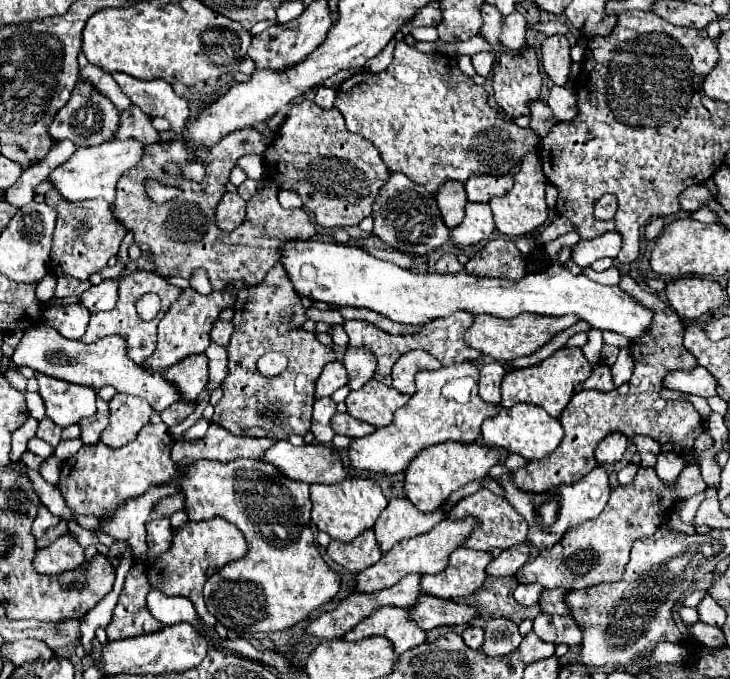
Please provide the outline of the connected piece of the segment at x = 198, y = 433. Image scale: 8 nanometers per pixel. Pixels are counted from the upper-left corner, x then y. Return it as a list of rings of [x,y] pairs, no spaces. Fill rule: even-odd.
[[[200,418],[196,424],[185,432],[181,440],[193,441],[198,440],[198,438],[204,438],[204,434],[206,434],[208,426],[210,426],[210,422],[206,422],[204,418]]]

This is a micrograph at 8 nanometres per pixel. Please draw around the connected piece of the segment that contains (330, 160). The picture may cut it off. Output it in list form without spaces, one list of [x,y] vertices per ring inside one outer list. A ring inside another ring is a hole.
[[[304,100],[290,106],[274,142],[270,142],[264,154],[264,176],[278,188],[298,192],[318,226],[350,228],[370,216],[372,202],[390,178],[390,170],[372,142],[346,128],[340,110],[322,110]]]

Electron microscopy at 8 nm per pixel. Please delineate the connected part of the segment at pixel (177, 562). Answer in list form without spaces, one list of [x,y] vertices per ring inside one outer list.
[[[212,518],[212,520],[202,520],[202,522],[188,522],[184,528],[174,530],[172,546],[148,570],[148,582],[150,582],[150,586],[162,590],[166,596],[184,596],[184,598],[188,598],[194,604],[198,616],[204,620],[204,626],[214,628],[216,618],[206,610],[206,604],[204,604],[204,598],[202,598],[204,582],[212,574],[216,574],[216,570],[226,566],[228,562],[244,558],[246,552],[248,552],[246,538],[240,534],[240,530],[234,524],[230,524],[222,518]]]

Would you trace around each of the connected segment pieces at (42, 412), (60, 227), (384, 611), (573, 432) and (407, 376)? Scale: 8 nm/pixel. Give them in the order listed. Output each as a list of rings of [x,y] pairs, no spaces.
[[[25,392],[24,395],[28,414],[34,416],[36,420],[42,420],[42,418],[46,416],[46,408],[41,396],[38,394],[38,392],[28,393],[27,395]]]
[[[56,190],[46,194],[46,204],[56,210],[56,228],[54,228],[54,242],[50,254],[50,268],[54,276],[74,276],[78,280],[88,280],[92,274],[106,268],[108,260],[116,256],[128,228],[120,224],[112,212],[108,202],[102,198],[98,200],[82,200],[82,202],[68,202],[60,198]]]
[[[396,606],[378,608],[370,618],[362,620],[358,628],[352,628],[344,636],[344,640],[356,642],[368,636],[384,636],[392,640],[398,654],[426,642],[426,632],[410,620],[408,608],[396,608]]]
[[[620,276],[622,290],[632,294],[642,306],[648,306],[648,310],[654,312],[652,320],[652,330],[644,334],[644,338],[636,338],[636,342],[630,342],[630,352],[634,358],[634,374],[630,384],[628,394],[620,396],[616,390],[610,392],[598,392],[598,390],[582,390],[572,396],[568,408],[564,408],[560,416],[560,424],[564,428],[564,440],[560,446],[546,458],[542,460],[532,460],[524,468],[519,468],[514,472],[514,480],[522,492],[542,493],[560,484],[574,484],[592,466],[596,464],[594,460],[594,450],[602,438],[606,438],[610,432],[622,432],[626,438],[634,436],[650,436],[660,444],[672,442],[676,454],[686,454],[692,450],[694,440],[704,432],[702,426],[702,416],[694,410],[694,406],[686,400],[682,402],[664,402],[660,398],[662,390],[662,378],[670,370],[692,370],[696,368],[696,360],[692,354],[682,346],[682,336],[684,336],[684,326],[678,318],[678,314],[664,304],[656,294],[642,290],[634,278],[630,276]]]
[[[414,350],[414,352],[406,352],[398,358],[398,362],[392,368],[392,386],[402,392],[412,396],[416,386],[414,386],[414,376],[420,370],[438,370],[442,364],[428,352],[424,350]]]

